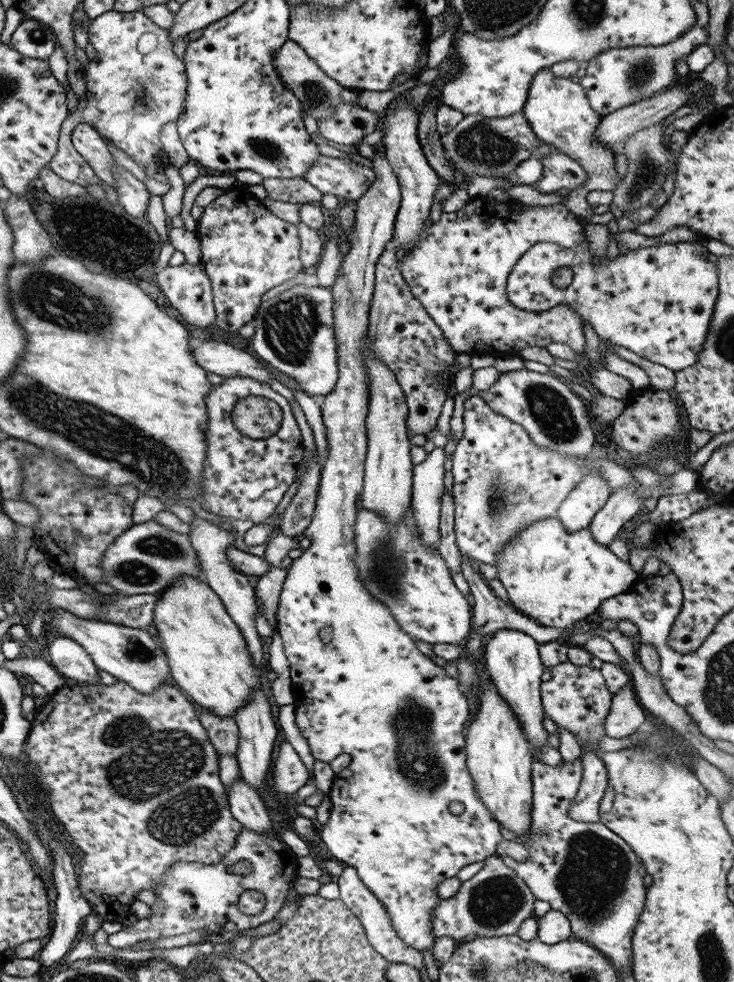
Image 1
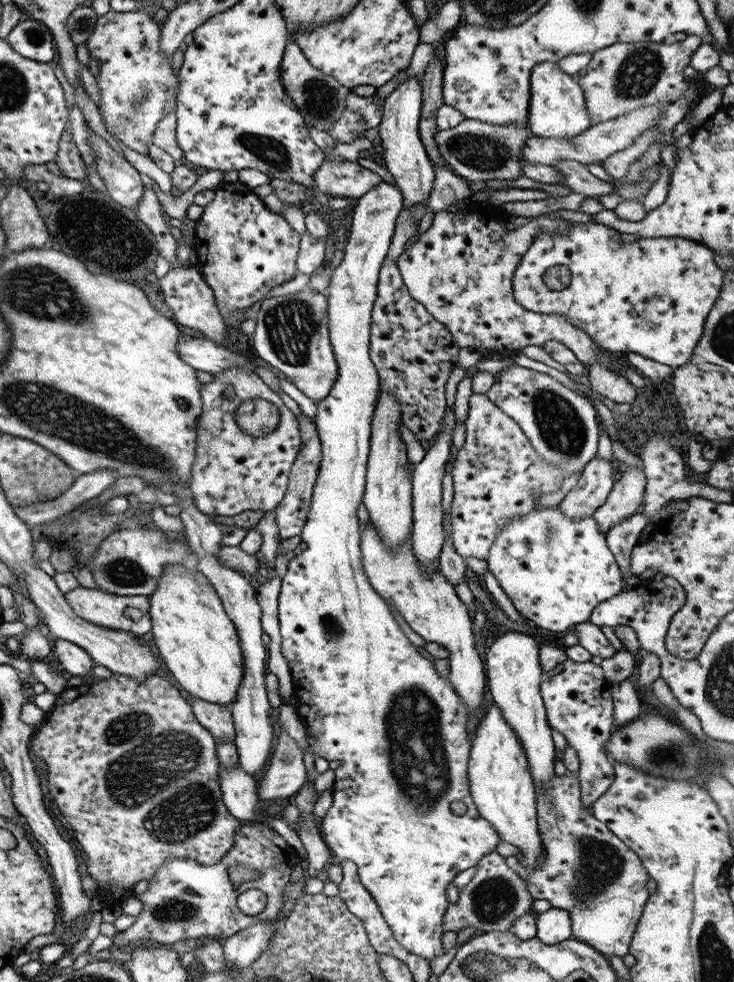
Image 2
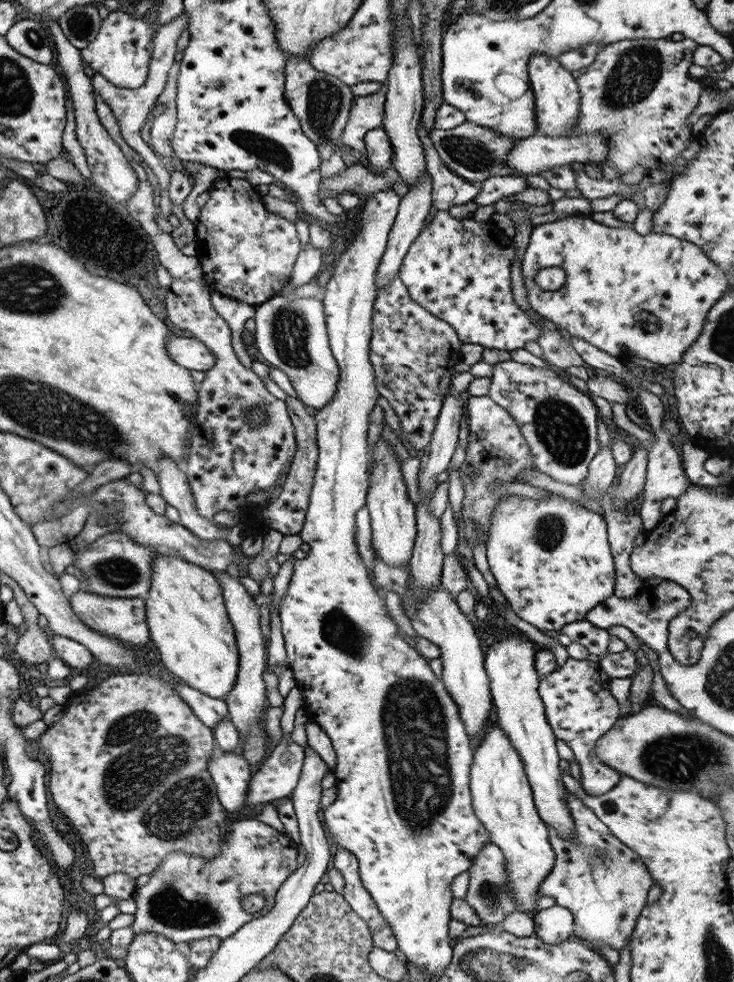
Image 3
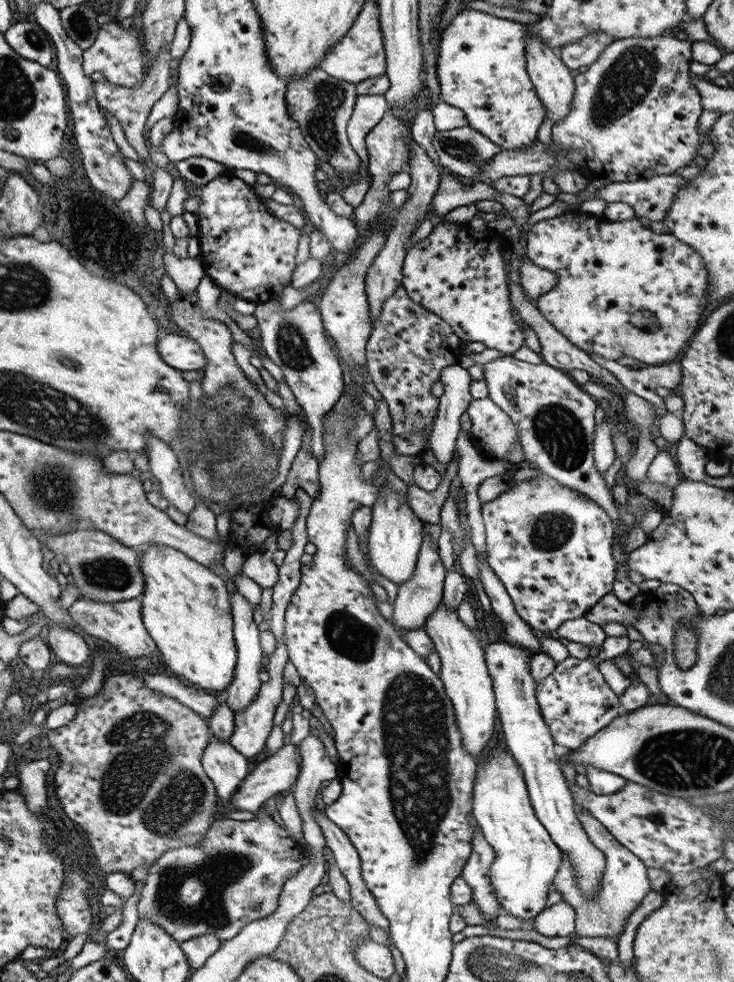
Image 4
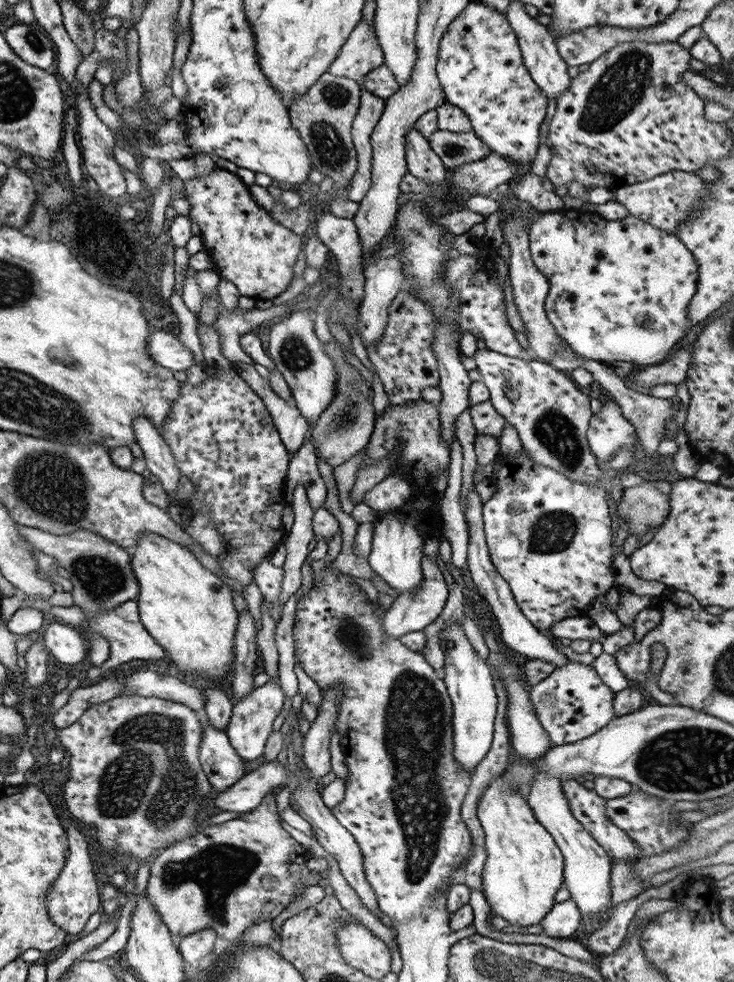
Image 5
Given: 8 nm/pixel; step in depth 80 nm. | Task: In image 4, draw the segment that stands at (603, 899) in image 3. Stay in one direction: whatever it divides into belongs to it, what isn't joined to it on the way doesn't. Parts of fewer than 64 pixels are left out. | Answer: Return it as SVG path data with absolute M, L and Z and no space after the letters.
M582 809L580 812L576 812L575 816L589 842L597 850L601 850L603 856L605 856L605 868L601 875L601 881L599 881L599 893L591 899L581 895L581 891L577 887L577 879L575 879L574 872L572 872L571 863L569 863L567 855L561 849L559 849L561 863L559 863L558 871L553 876L549 892L561 894L561 901L568 902L575 909L574 936L610 937L618 932L622 933L627 917L650 892L649 881L645 873L647 867L639 861L637 856L619 845L617 840L613 839L613 836L603 828L603 824L593 818L589 811Z

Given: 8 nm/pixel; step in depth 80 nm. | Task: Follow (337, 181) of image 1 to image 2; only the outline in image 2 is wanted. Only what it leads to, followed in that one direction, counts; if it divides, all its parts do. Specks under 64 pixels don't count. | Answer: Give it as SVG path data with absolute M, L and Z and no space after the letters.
M326 157L313 174L313 188L336 199L358 199L381 181L379 175L358 163L339 158L329 163Z

